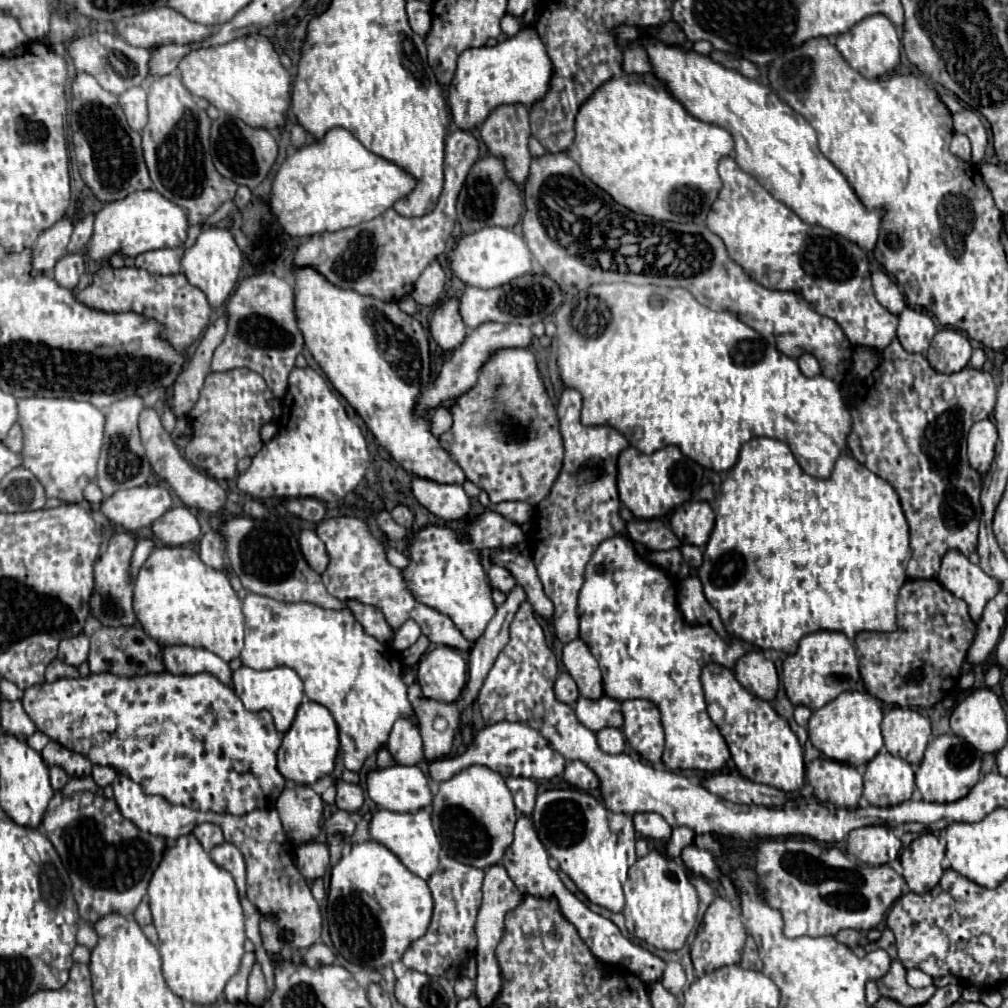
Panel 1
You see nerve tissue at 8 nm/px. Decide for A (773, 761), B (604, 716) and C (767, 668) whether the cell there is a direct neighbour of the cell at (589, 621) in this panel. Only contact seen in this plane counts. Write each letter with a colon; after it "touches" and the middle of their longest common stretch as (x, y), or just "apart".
A: touches (705, 703)
B: touches (612, 697)
C: touches (741, 656)

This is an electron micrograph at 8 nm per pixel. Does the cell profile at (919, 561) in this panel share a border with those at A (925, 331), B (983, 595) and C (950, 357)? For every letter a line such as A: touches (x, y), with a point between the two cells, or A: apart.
A: touches (908, 350)
B: touches (945, 553)
C: touches (939, 370)

